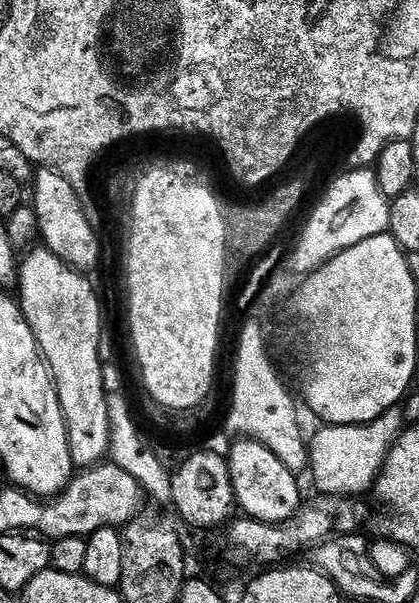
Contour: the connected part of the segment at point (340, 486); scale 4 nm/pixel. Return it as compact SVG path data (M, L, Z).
M394 408L383 412L373 422L362 426L320 427L322 430L308 443L308 473L313 473L313 482L325 496L354 496L376 481L381 465L389 454L390 447L397 440L403 429L403 417L400 409Z

